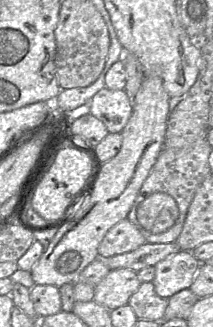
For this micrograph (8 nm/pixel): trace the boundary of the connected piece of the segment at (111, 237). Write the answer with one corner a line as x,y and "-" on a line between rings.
127,219
111,227
98,247
98,258
107,258
133,251
145,244
145,238

